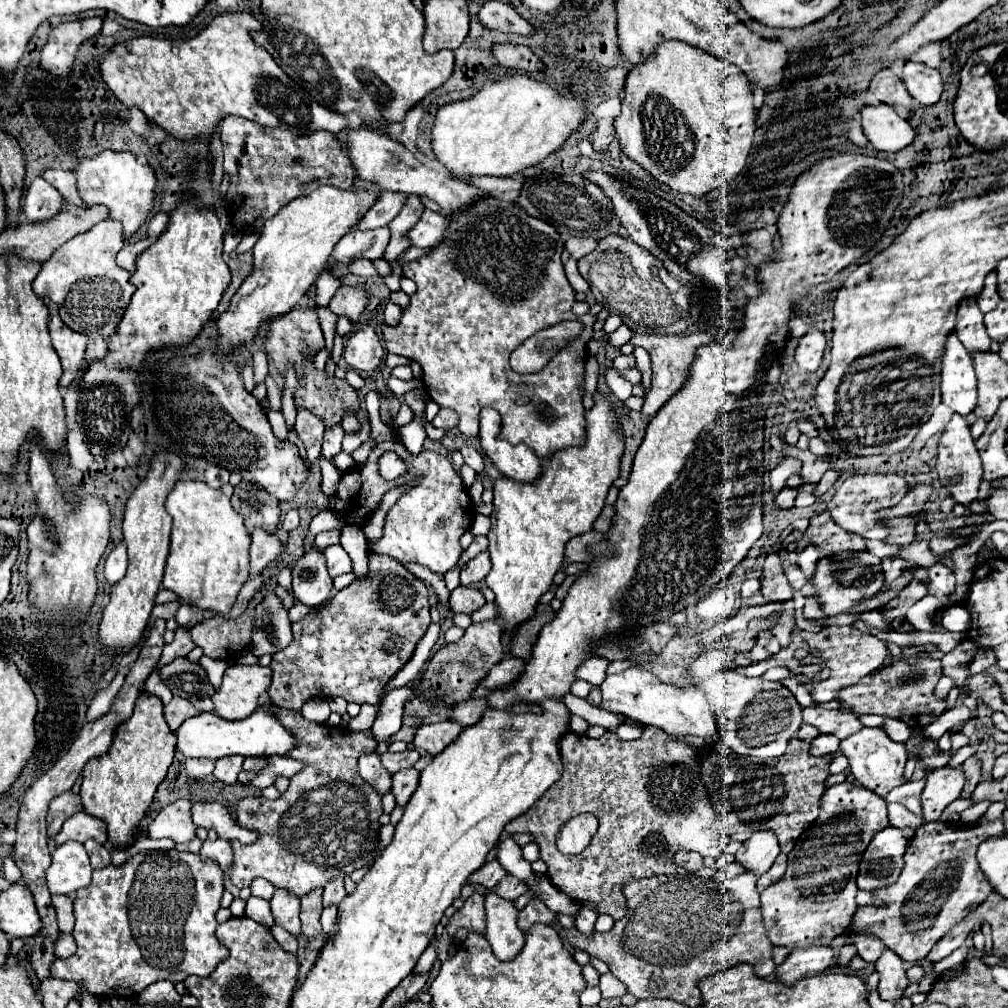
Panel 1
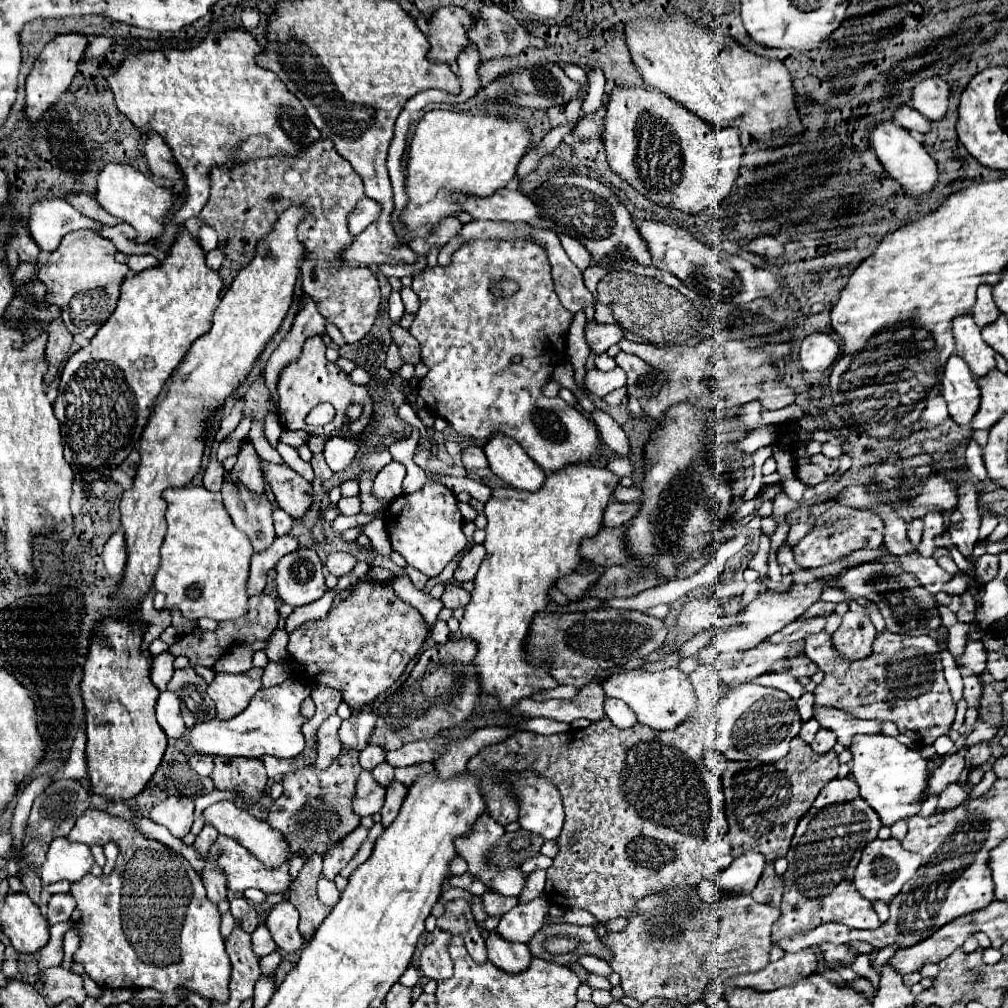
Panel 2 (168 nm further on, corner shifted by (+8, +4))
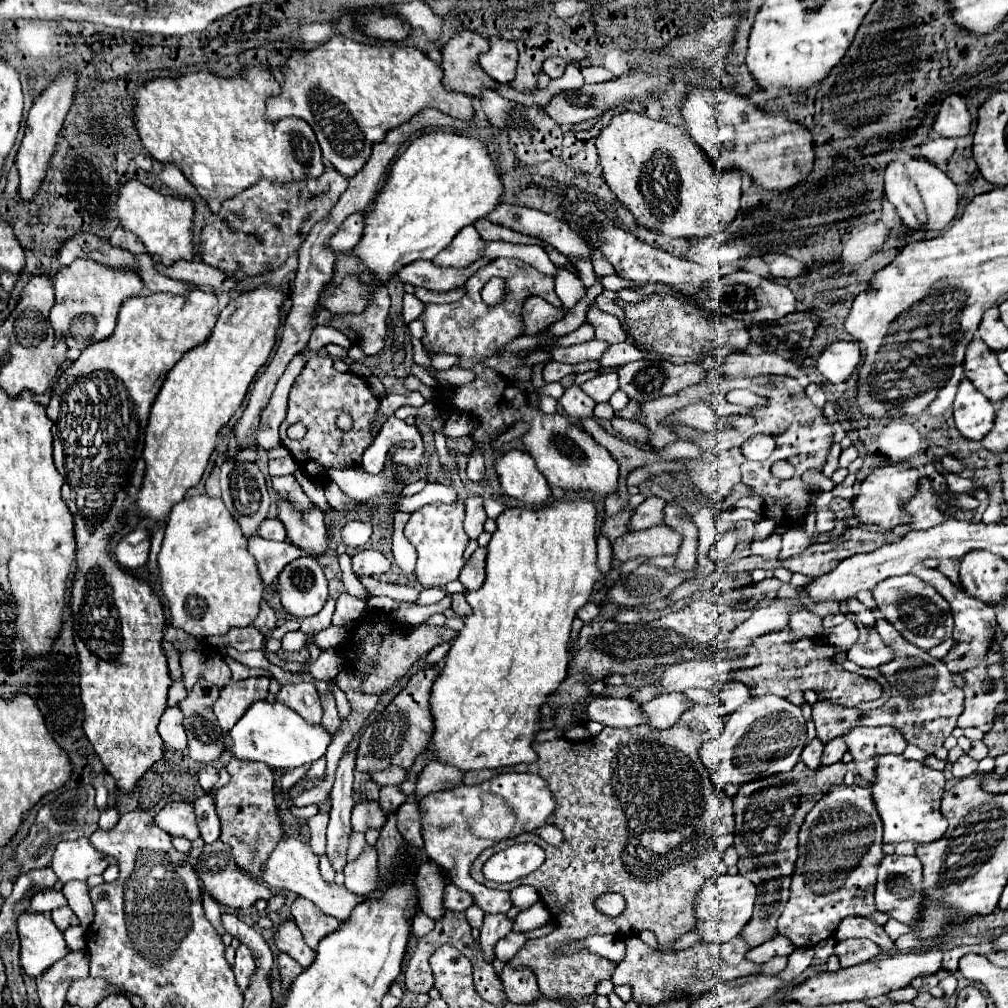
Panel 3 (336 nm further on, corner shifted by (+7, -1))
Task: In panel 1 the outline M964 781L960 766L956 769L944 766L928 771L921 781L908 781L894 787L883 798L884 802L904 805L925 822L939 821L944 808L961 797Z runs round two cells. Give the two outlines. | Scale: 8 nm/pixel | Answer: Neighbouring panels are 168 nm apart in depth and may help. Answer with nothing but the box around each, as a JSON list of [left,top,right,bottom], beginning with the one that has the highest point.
[[921,766,964,822],[883,779,925,818]]

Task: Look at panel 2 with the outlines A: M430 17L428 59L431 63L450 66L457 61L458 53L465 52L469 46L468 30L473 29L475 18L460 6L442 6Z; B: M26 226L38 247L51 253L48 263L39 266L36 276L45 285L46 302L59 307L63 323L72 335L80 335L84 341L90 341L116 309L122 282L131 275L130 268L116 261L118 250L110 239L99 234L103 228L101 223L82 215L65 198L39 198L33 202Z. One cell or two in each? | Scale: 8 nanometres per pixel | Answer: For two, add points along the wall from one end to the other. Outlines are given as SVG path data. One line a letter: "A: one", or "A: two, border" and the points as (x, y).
A: one
B: two, border (98, 234), (87, 229), (73, 230), (61, 239), (58, 246), (51, 253)

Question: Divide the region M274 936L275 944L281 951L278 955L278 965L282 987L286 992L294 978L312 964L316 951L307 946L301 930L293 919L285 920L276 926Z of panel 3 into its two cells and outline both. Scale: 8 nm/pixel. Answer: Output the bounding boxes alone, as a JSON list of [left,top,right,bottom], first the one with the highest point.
[[274,919,316,968],[278,952,304,992]]

